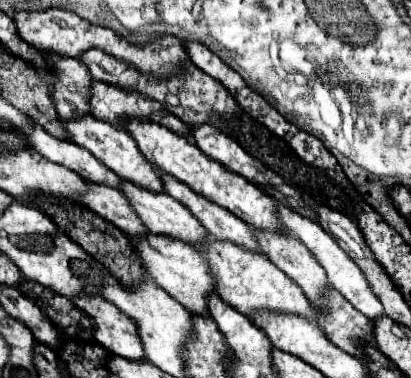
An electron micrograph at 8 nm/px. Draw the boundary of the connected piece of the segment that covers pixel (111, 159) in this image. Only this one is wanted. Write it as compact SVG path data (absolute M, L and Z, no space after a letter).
M93 114L81 116L81 120L69 120L69 122L63 120L63 124L65 124L65 132L69 132L69 136L73 136L71 142L75 142L81 148L87 148L97 160L101 160L103 164L107 164L107 168L117 172L117 176L121 176L133 184L141 184L141 188L147 188L153 192L163 192L161 178L155 174L153 164L145 160L145 156L139 152L135 140L127 132L121 132L121 128L113 128L111 124L105 124L103 120L97 120Z

